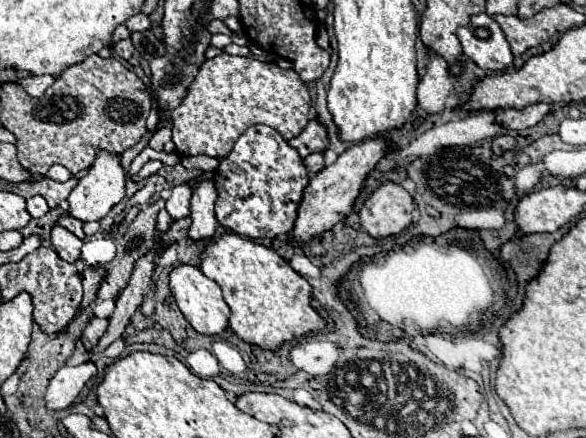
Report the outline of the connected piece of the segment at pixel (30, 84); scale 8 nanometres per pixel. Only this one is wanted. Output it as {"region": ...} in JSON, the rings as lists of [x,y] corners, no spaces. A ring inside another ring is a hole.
{"region":[[[38,75],[38,77],[28,77],[28,79],[18,79],[18,83],[26,89],[28,95],[42,95],[56,79],[52,75]]]}

